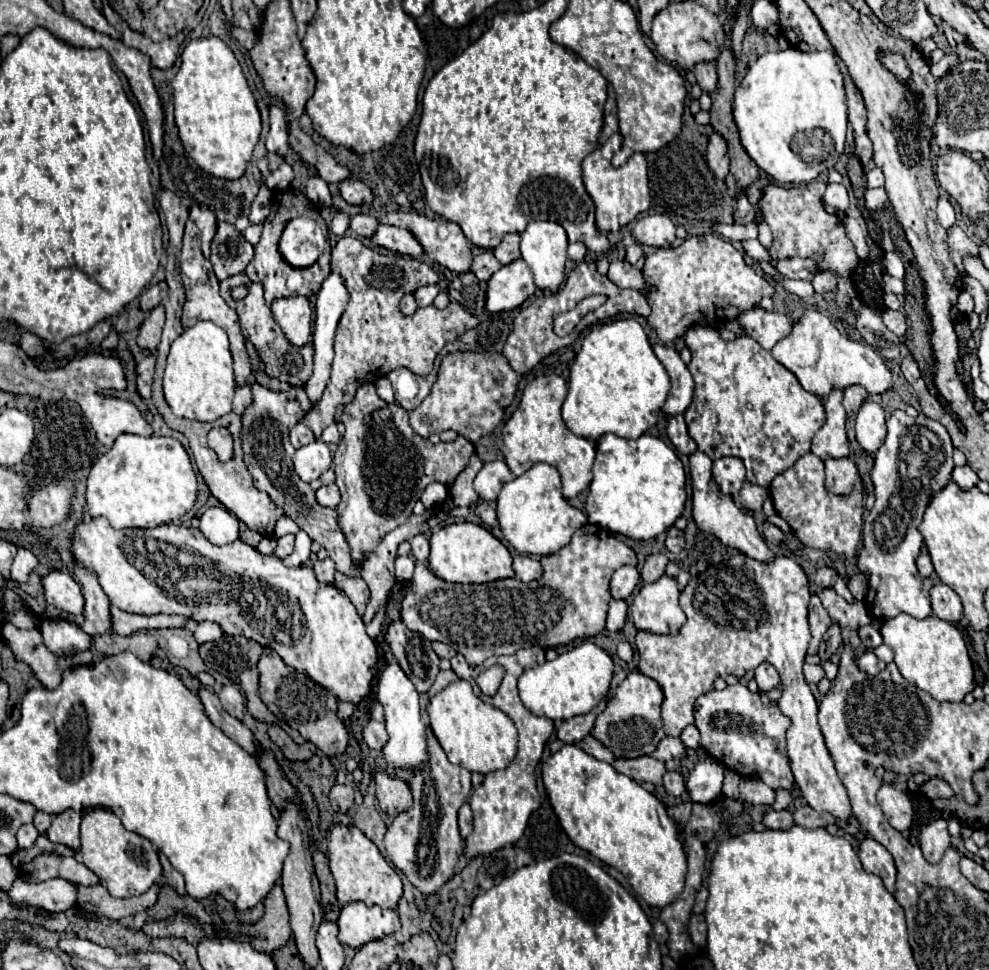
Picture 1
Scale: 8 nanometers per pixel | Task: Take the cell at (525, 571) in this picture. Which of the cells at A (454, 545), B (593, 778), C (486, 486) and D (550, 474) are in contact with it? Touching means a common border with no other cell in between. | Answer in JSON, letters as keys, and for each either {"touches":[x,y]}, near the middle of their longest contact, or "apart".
{"A":{"touches":[512,567]},"B":"apart","C":"apart","D":{"touches":[530,554]}}

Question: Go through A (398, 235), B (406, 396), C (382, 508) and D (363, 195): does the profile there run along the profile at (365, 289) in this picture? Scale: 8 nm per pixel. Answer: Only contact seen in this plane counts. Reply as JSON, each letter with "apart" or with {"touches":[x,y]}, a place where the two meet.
{"A":{"touches":[404,254]},"B":{"touches":[410,370]},"C":{"touches":[356,391]},"D":"apart"}

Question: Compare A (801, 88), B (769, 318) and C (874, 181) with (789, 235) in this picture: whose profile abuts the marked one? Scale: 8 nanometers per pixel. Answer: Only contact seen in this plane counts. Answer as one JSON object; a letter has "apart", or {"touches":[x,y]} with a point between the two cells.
{"A":{"touches":[793,184]},"B":"apart","C":"apart"}

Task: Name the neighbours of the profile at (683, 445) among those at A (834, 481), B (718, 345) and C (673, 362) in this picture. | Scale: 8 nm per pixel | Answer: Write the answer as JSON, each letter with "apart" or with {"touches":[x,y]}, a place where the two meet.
{"A":"apart","B":{"touches":[689,433]},"C":{"touches":[674,415]}}

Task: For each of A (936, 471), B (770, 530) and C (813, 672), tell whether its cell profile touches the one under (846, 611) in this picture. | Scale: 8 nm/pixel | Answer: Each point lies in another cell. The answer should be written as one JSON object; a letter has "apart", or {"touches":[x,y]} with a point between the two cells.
{"A":{"touches":[868,610]},"B":"apart","C":"apart"}

